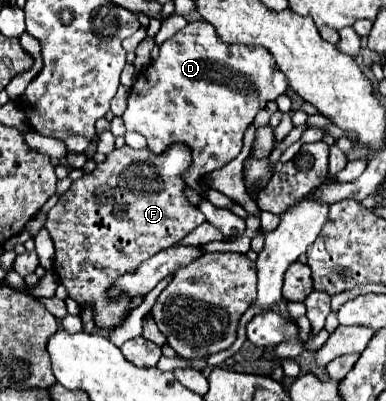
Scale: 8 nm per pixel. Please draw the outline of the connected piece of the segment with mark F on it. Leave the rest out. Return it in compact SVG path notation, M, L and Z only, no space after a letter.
M169 146L165 154L153 154L149 148L117 148L91 174L75 180L49 210L45 230L55 244L53 272L67 288L69 298L81 306L85 302L93 306L93 318L99 330L121 326L131 306L131 298L109 298L109 286L121 274L137 270L153 254L179 244L191 230L205 222L201 210L185 196L187 184L181 174L185 174L191 160L187 146Z

